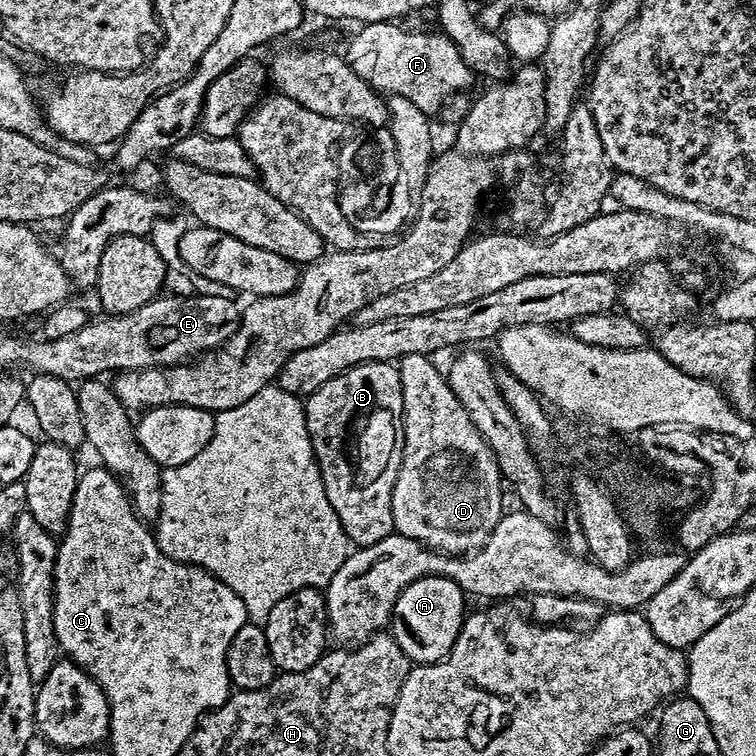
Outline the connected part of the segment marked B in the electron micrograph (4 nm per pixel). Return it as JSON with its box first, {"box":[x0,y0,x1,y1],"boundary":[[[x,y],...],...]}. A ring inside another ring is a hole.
{"box":[304,363,406,547],"boundary":[[[395,363],[386,364],[359,364],[358,367],[352,368],[349,372],[343,372],[338,378],[330,378],[330,382],[326,382],[326,386],[322,386],[318,391],[313,392],[307,397],[304,405],[304,413],[306,414],[306,422],[308,423],[308,433],[312,435],[312,449],[315,452],[315,458],[319,462],[320,473],[323,478],[323,485],[326,486],[326,494],[330,500],[330,504],[334,506],[334,510],[339,512],[339,521],[342,522],[343,530],[348,536],[349,543],[355,547],[364,547],[380,542],[382,538],[393,535],[395,528],[393,526],[393,505],[396,503],[396,491],[399,483],[399,475],[402,471],[404,462],[402,456],[404,454],[404,443],[406,437],[404,434],[404,403],[402,402],[402,382],[400,381],[400,370]],[[324,404],[332,404],[332,413],[328,416],[328,421],[324,424]],[[358,424],[372,424],[370,430],[360,436],[358,444],[352,444],[352,440],[356,440],[356,426]]]}

